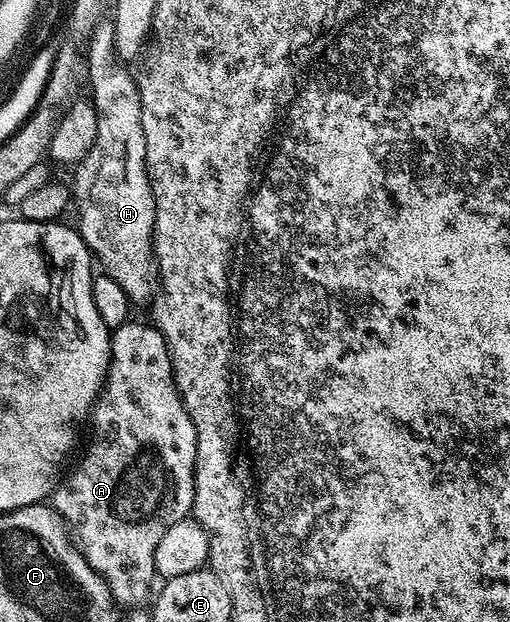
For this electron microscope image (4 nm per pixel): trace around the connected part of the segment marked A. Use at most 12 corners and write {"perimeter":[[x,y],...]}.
{"perimeter":[[152,323],[112,329],[51,493],[118,605],[193,511],[197,435]]}

